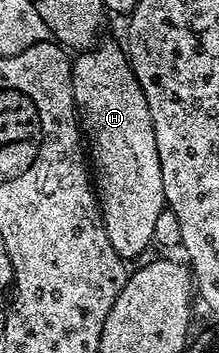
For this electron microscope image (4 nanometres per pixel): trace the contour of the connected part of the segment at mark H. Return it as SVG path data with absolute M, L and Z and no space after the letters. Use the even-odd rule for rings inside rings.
M103 43L96 49L80 52L76 56L77 59L72 60L73 100L77 106L84 138L89 146L87 155L95 172L95 194L99 200L101 220L107 229L107 241L111 241L115 253L119 253L122 259L132 261L136 255L150 250L155 221L159 213L166 210L163 177L159 169L159 149L155 149L151 109L147 109L147 97L135 77L133 66L129 64L129 56L122 48L120 51L115 44Z

